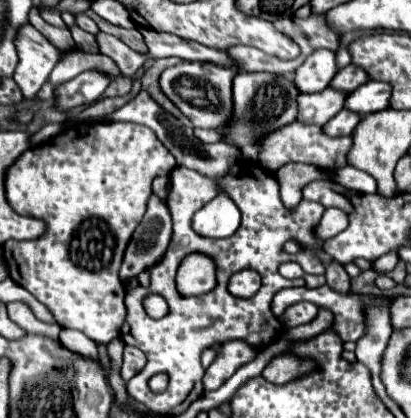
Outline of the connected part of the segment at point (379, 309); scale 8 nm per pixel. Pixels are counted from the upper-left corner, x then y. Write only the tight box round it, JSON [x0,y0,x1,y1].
[355,298,391,390]

